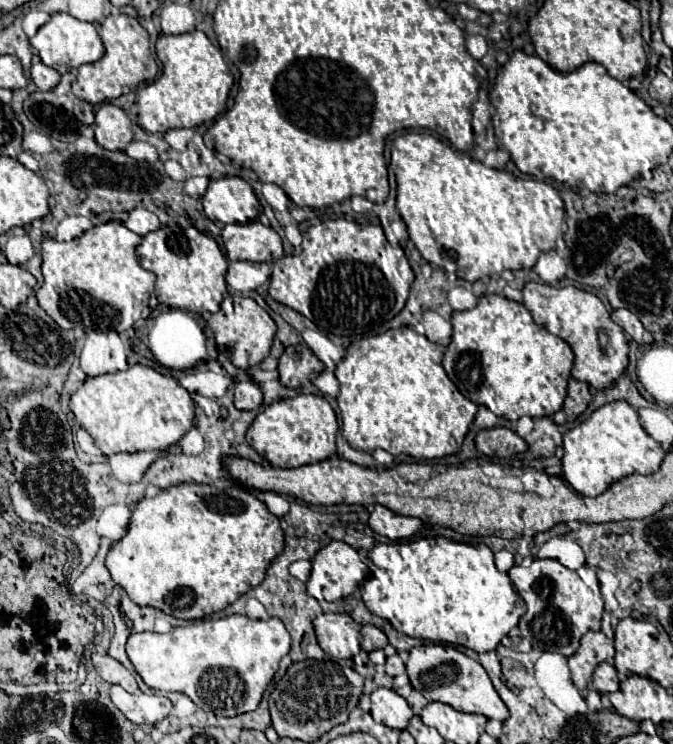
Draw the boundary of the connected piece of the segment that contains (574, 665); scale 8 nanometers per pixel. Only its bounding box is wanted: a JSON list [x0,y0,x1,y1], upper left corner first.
[568,632,614,690]

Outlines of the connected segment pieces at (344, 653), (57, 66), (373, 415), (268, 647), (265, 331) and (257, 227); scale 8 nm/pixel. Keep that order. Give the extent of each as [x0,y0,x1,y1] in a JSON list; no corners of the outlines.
[[314,614,360,658],[30,14,104,74],[336,326,478,460],[126,614,290,716],[208,294,276,370],[222,220,284,262]]

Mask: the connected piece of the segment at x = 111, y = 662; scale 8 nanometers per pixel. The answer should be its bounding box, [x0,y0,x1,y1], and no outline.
[92,654,138,692]

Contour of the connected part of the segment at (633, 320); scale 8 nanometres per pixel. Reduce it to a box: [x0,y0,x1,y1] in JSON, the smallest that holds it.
[612,308,644,344]

